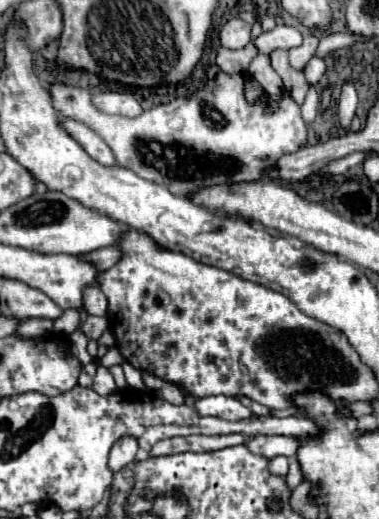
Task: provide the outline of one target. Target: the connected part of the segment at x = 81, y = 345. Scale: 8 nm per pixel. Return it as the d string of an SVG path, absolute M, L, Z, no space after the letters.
M78 329L75 330L75 334L69 336L69 350L71 350L71 354L73 354L81 364L93 362L93 358L87 354L88 341L86 336Z

